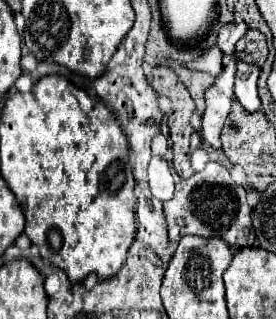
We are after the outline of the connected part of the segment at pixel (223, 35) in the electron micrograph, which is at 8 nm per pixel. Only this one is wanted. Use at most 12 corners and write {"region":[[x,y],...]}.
{"region":[[244,21],[220,27],[216,45],[232,55],[234,45],[248,31]]}

